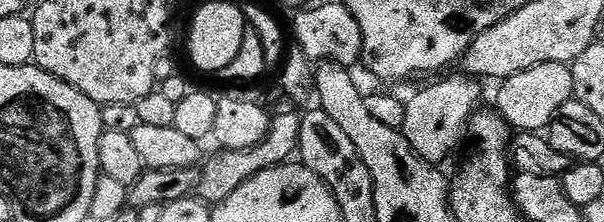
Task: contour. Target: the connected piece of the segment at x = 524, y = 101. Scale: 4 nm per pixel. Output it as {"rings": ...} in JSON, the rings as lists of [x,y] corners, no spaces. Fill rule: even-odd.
{"rings":[[[542,62],[508,77],[499,88],[495,111],[509,129],[516,132],[540,132],[547,129],[548,123],[554,118],[554,114],[558,114],[558,110],[562,110],[564,103],[573,99],[574,78],[569,65]]]}

